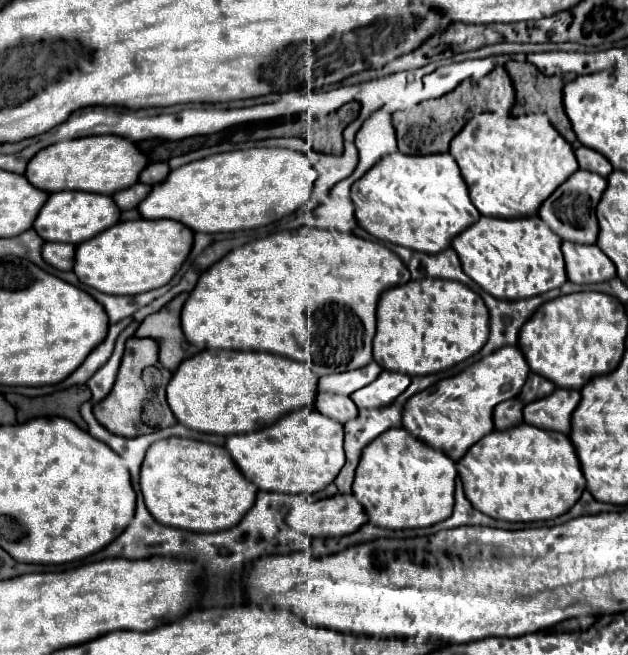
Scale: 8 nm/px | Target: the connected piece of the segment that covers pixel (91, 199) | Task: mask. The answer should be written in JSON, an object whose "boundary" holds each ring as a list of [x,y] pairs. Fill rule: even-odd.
{"boundary":[[[58,191],[50,195],[44,207],[40,209],[34,221],[34,231],[38,231],[38,235],[44,241],[60,241],[60,243],[78,245],[102,233],[104,229],[116,225],[118,219],[120,219],[120,209],[108,195],[86,193],[86,191]]]}

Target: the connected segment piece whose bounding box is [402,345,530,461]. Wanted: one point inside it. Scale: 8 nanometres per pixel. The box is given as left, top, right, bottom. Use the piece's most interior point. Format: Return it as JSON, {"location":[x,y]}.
{"location":[452,415]}

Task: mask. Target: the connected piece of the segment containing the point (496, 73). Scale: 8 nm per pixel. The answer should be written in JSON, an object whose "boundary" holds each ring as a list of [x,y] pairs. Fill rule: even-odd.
{"boundary":[[[496,67],[490,75],[482,77],[478,87],[484,87],[484,109],[498,115],[508,115],[514,105],[514,87],[504,67]]]}

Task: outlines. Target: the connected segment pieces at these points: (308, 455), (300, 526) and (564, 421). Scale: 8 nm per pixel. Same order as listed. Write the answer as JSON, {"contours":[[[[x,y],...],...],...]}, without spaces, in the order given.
{"contours":[[[[314,407],[292,411],[274,425],[260,431],[230,435],[226,439],[226,449],[248,481],[252,481],[262,491],[278,491],[278,493],[318,493],[336,479],[346,461],[342,425],[338,421],[332,421],[330,417],[324,417]]],[[[348,493],[292,507],[286,513],[286,523],[312,537],[342,537],[366,525],[368,517],[356,497]]],[[[556,389],[552,395],[532,401],[524,407],[524,421],[558,433],[570,433],[572,413],[580,403],[580,391],[576,389]]]]}

